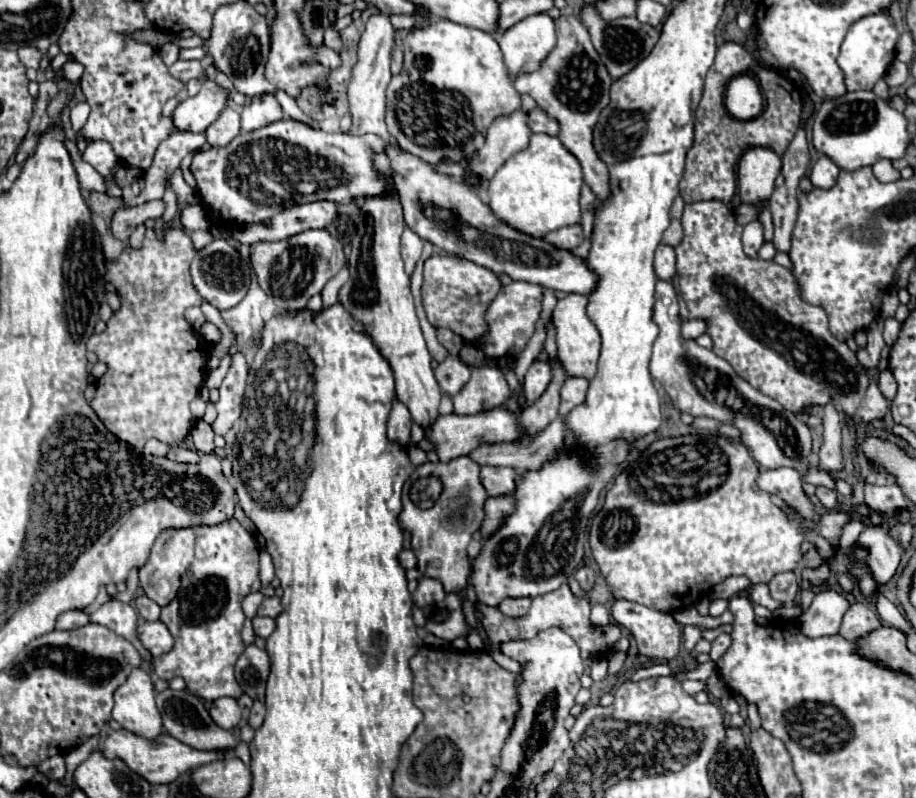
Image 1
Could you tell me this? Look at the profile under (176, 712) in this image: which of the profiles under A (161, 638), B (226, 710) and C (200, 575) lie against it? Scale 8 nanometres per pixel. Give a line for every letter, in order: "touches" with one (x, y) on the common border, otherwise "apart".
A: apart
B: touches (215, 722)
C: touches (197, 696)

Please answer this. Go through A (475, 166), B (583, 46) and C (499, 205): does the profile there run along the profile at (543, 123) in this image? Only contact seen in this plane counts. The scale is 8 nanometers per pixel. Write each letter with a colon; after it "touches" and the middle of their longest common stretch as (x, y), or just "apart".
A: touches (528, 124)
B: touches (550, 116)
C: touches (545, 133)

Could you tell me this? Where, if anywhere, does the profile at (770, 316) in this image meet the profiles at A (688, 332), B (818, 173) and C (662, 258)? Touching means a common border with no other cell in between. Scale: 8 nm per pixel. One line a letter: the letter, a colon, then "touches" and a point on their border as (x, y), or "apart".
A: touches (698, 319)
B: apart
C: touches (675, 264)

